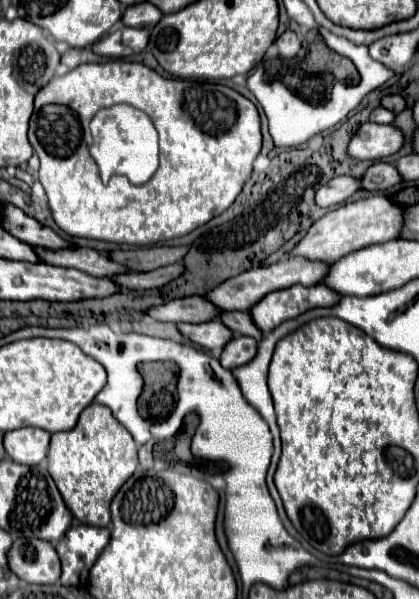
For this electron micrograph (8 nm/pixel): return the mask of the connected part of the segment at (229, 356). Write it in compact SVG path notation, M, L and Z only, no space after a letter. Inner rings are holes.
M235 336L221 354L221 366L227 370L239 368L247 362L251 362L257 354L257 340L249 336Z

